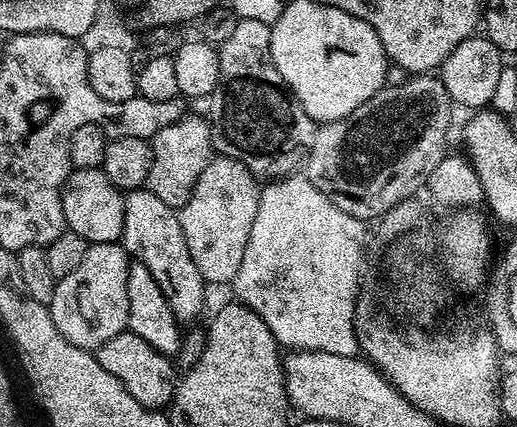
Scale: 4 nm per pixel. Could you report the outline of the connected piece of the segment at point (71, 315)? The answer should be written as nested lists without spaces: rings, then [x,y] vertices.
[[[120,243],[90,244],[85,252],[84,261],[77,269],[56,281],[48,308],[53,324],[67,341],[78,348],[94,351],[117,334],[126,331],[130,265],[130,256]]]

